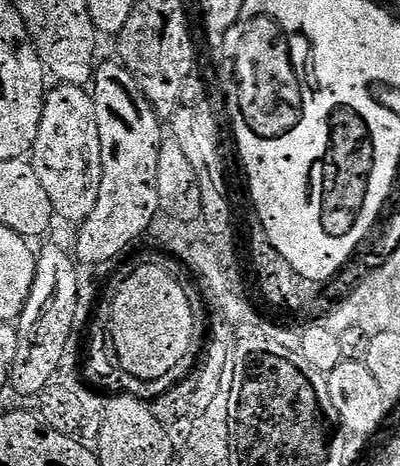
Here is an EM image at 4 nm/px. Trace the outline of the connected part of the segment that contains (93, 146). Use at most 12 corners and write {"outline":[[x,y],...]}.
{"outline":[[84,87],[43,99],[29,161],[54,213],[83,224],[103,169]]}

